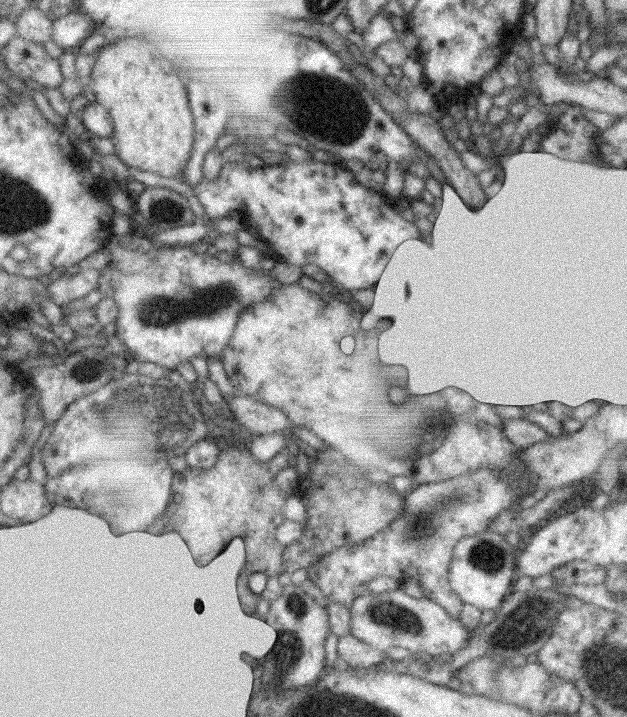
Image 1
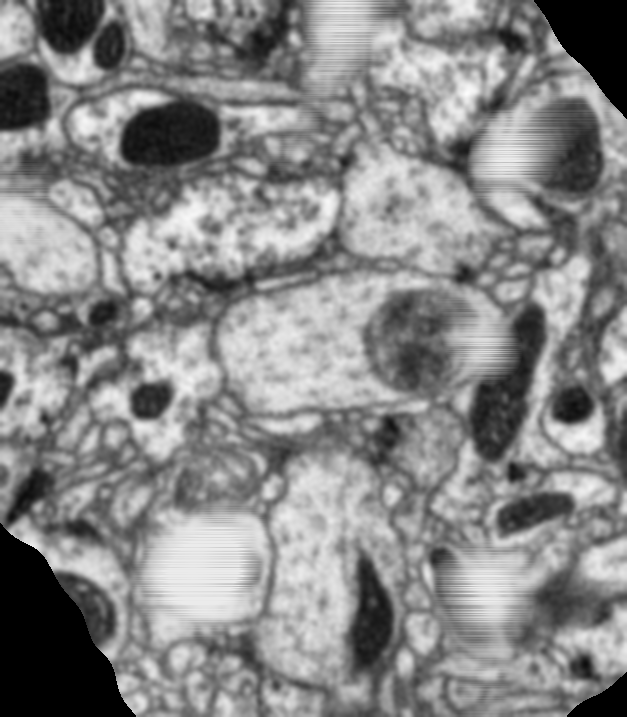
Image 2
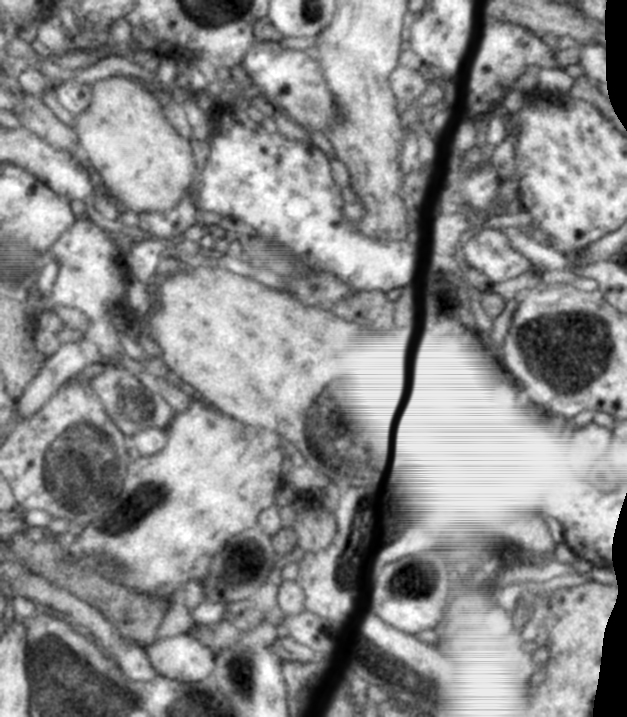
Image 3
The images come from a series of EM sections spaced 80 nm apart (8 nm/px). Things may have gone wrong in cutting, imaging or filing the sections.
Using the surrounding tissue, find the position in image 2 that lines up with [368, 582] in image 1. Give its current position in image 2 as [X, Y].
[486, 493]

